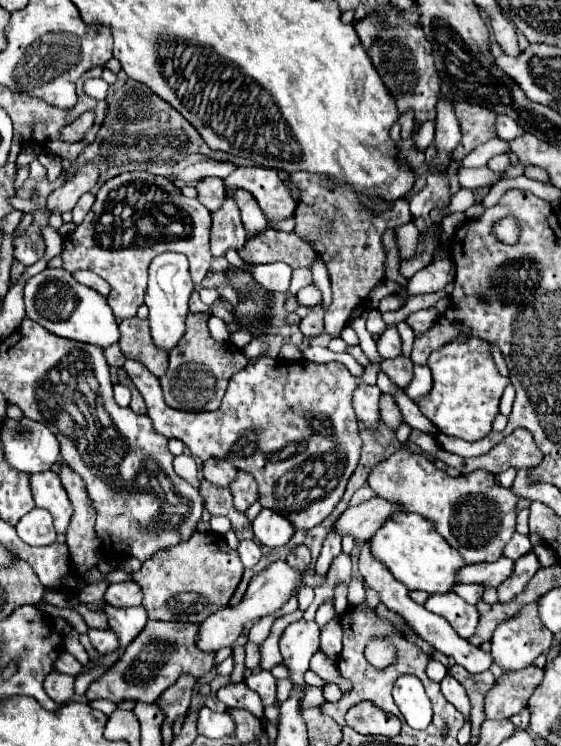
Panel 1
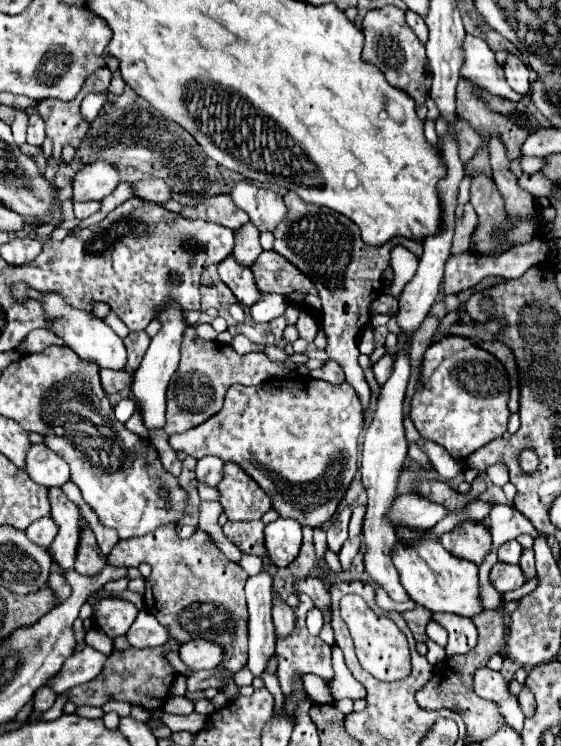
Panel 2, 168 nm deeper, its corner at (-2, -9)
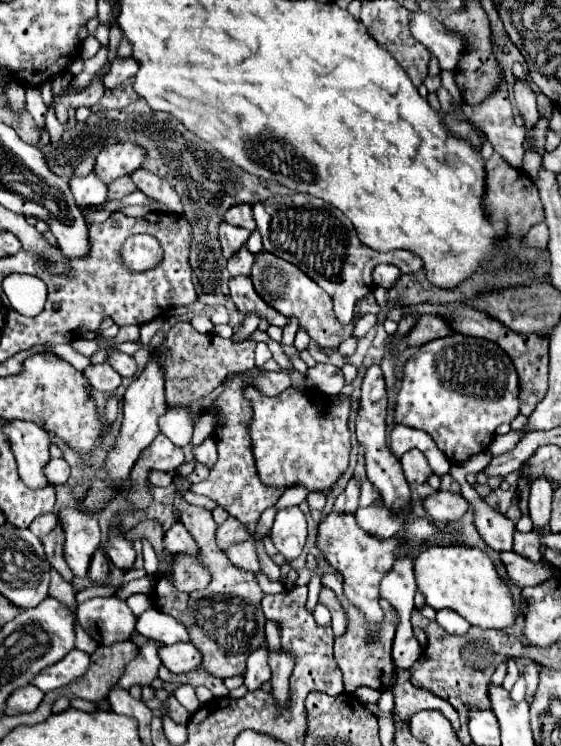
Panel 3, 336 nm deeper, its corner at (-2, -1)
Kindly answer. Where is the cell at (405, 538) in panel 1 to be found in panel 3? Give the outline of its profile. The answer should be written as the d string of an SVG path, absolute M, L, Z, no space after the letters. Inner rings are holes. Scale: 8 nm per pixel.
M430 546L414 560L420 594L434 610L450 608L480 628L506 628L516 618L516 608L508 586L500 580L494 564L480 548L470 546Z

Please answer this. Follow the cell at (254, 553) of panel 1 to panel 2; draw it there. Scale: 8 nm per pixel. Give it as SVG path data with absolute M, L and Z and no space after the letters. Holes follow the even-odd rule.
M260 572L246 582L246 600L248 600L248 634L250 634L250 658L248 670L258 678L268 660L274 656L274 622L272 622L272 578L266 572Z

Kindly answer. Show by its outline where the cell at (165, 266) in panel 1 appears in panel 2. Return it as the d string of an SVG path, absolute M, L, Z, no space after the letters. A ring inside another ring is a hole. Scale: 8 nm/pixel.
M170 304L164 312L160 312L158 320L162 322L162 330L152 338L150 348L144 354L144 360L140 362L138 370L134 372L134 384L130 390L130 398L138 404L144 426L148 430L160 430L164 428L164 420L166 420L166 388L168 382L172 378L172 374L178 370L178 360L180 360L180 340L184 334L184 320L182 320L182 312L180 308L176 308L174 304Z

